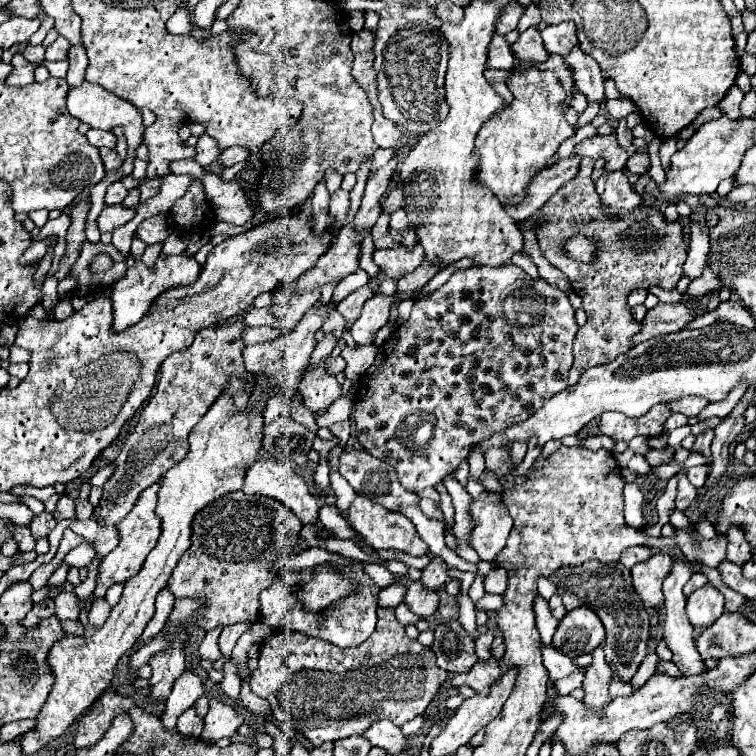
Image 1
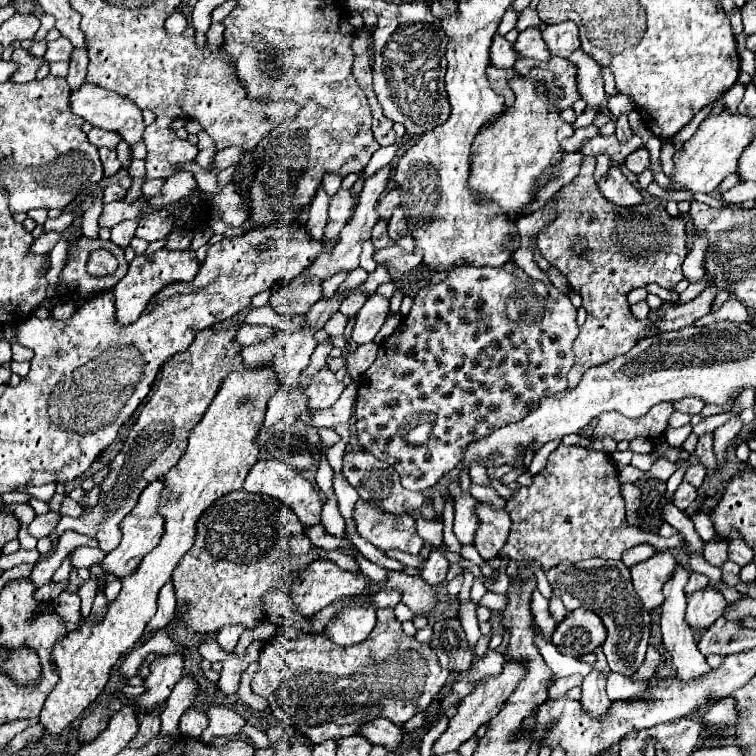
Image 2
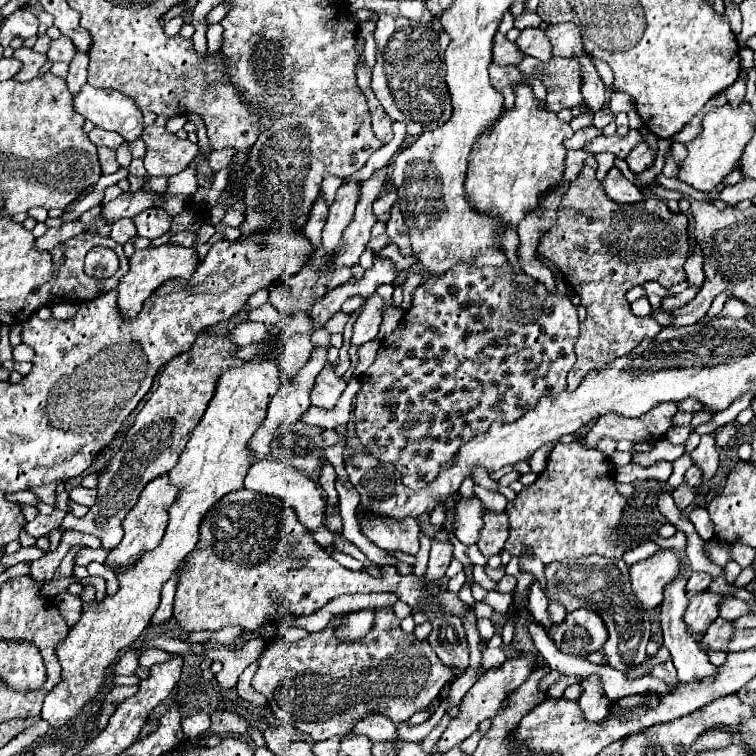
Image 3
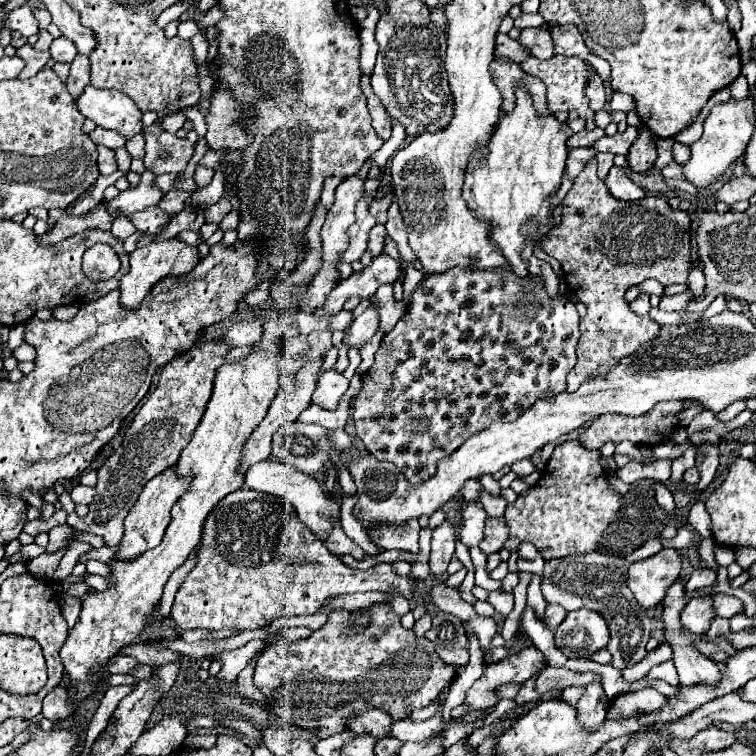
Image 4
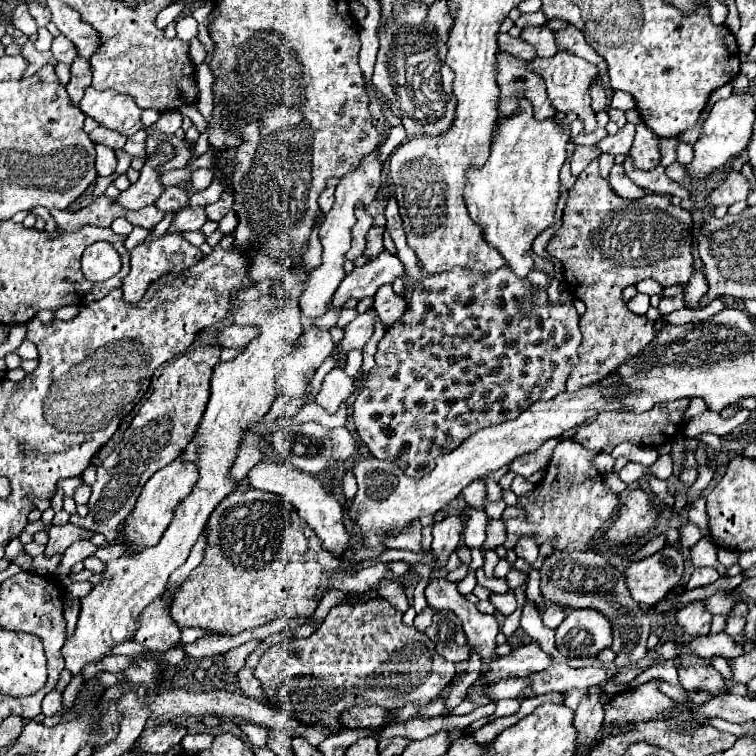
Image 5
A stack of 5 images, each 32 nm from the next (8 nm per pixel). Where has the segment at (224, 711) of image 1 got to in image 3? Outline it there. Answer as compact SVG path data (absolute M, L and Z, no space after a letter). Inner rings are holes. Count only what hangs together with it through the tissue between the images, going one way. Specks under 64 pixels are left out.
M214 712L208 734L248 734L250 722L234 712Z

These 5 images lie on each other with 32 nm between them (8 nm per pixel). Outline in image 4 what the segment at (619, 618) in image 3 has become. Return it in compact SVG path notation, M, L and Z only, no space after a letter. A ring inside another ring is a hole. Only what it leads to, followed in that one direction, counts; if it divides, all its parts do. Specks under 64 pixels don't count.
M590 552L578 556L578 560L548 560L542 572L542 594L546 602L560 604L568 612L578 608L590 608L606 618L612 634L606 648L612 654L614 668L626 668L640 662L646 656L646 642L652 630L648 612L640 608L632 592L628 592L626 570L628 562L622 556L612 558L610 554Z

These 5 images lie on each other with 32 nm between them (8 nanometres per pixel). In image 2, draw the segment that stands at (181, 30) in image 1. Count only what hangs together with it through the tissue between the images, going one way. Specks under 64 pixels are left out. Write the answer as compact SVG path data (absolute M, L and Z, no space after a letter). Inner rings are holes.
M172 14L166 20L166 32L168 34L180 34L186 28L186 18L182 14Z

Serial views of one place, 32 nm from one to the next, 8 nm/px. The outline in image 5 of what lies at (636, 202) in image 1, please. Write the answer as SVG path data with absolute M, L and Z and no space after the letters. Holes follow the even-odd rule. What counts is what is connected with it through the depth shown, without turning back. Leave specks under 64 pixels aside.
M614 164L612 166L612 172L610 172L610 188L622 196L622 198L628 198L628 200L636 200L636 198L642 198L646 192L644 188L636 186L624 172L624 166L622 164Z

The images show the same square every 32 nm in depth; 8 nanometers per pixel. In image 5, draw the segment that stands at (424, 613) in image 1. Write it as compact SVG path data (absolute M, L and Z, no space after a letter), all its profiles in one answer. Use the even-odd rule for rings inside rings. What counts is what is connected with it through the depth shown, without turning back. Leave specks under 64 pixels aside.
M260 490L234 492L216 506L208 520L204 560L176 590L172 618L182 628L198 626L222 636L234 636L278 618L310 616L318 606L316 592L320 588L368 592L382 578L394 578L386 564L368 566L352 576L338 570L338 558L322 548L316 532L300 520L288 500Z

